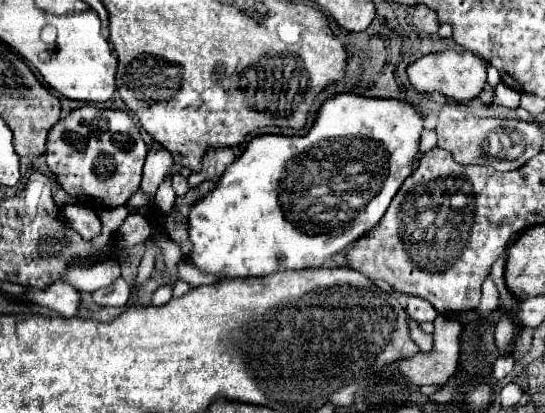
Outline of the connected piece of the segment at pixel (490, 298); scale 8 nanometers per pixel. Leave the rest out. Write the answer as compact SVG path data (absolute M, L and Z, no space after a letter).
M487 276L485 282L483 282L483 296L481 296L481 304L479 304L479 308L483 308L483 316L493 312L497 308L497 302L499 302L497 286L495 286L493 278Z

